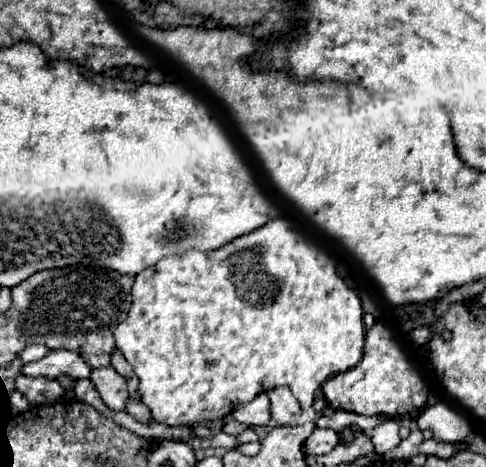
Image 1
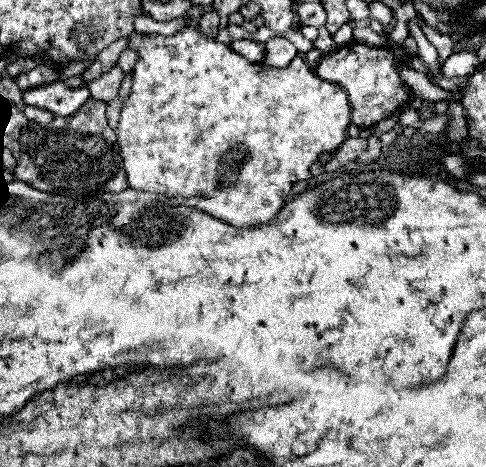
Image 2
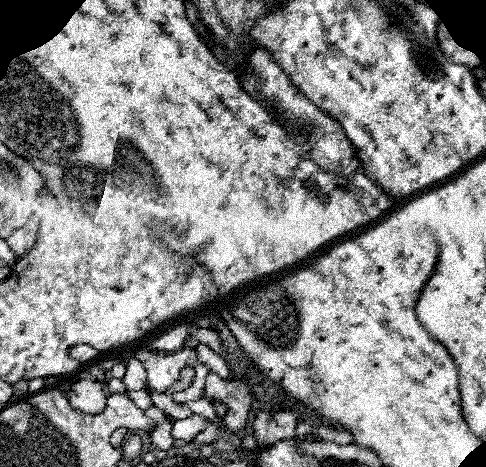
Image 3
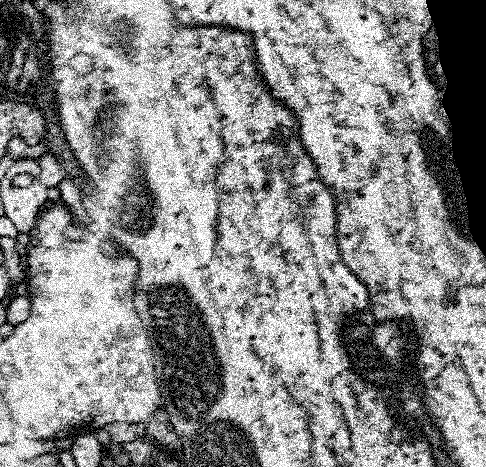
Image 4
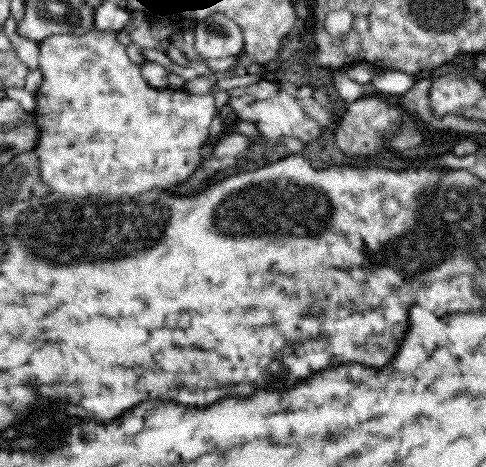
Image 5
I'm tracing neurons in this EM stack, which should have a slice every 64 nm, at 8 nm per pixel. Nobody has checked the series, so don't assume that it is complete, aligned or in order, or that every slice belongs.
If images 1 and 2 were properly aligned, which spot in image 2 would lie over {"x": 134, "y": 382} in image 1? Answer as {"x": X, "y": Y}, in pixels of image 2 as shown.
{"x": 133, "y": 81}

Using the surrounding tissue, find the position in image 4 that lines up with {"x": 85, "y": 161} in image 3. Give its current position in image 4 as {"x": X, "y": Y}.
{"x": 212, "y": 400}

